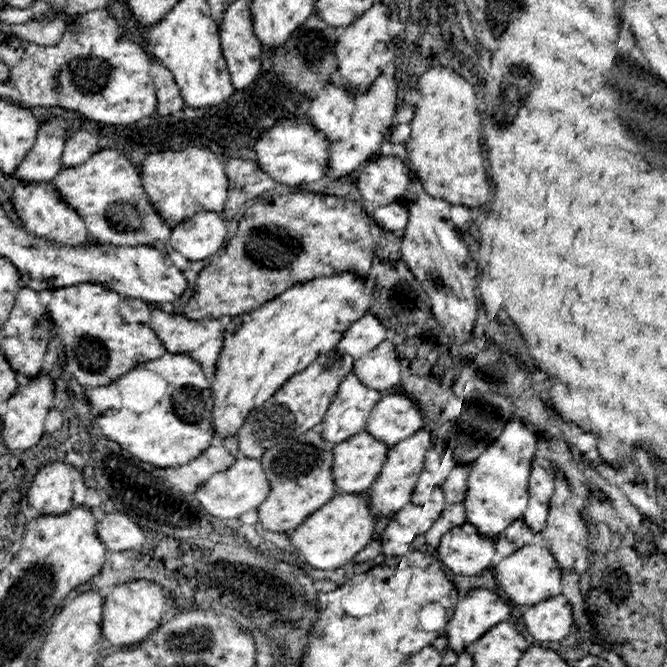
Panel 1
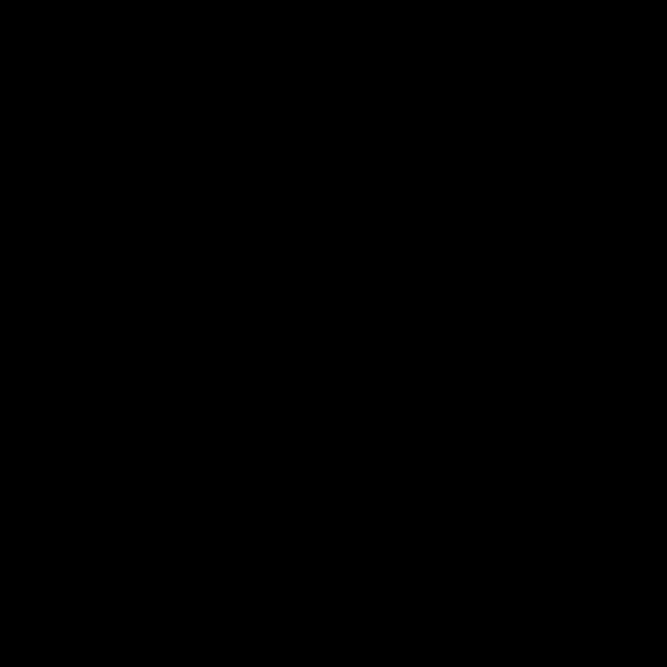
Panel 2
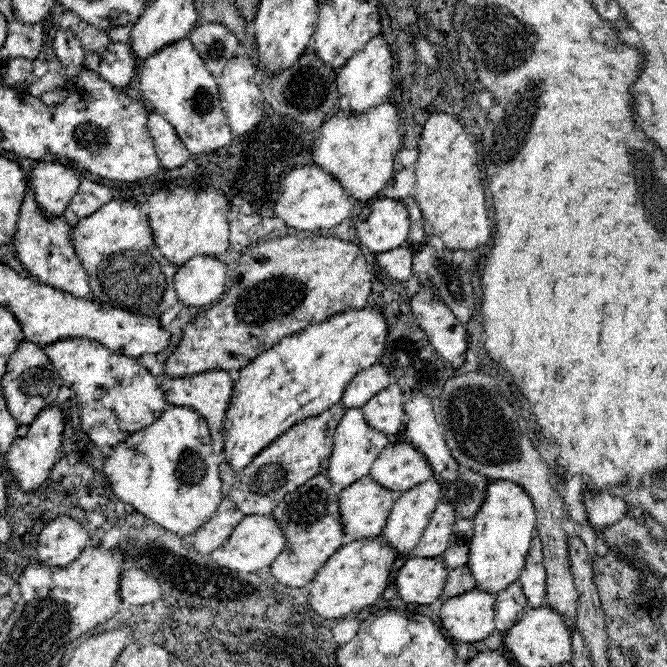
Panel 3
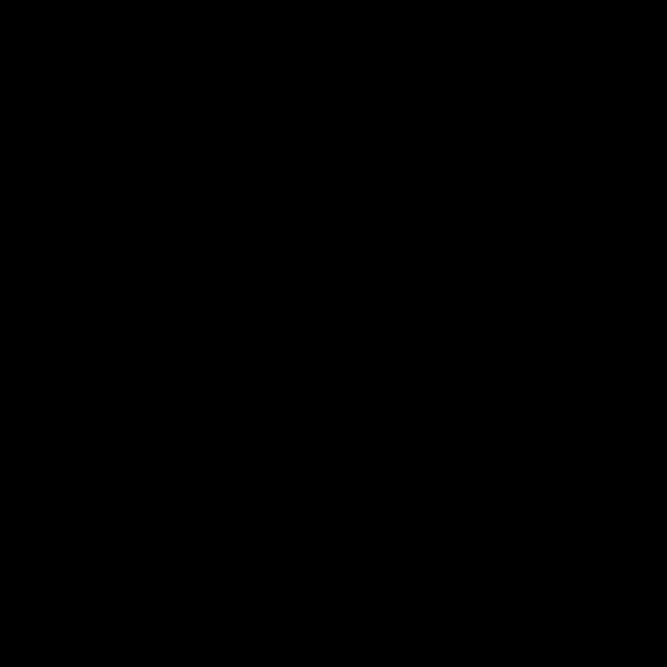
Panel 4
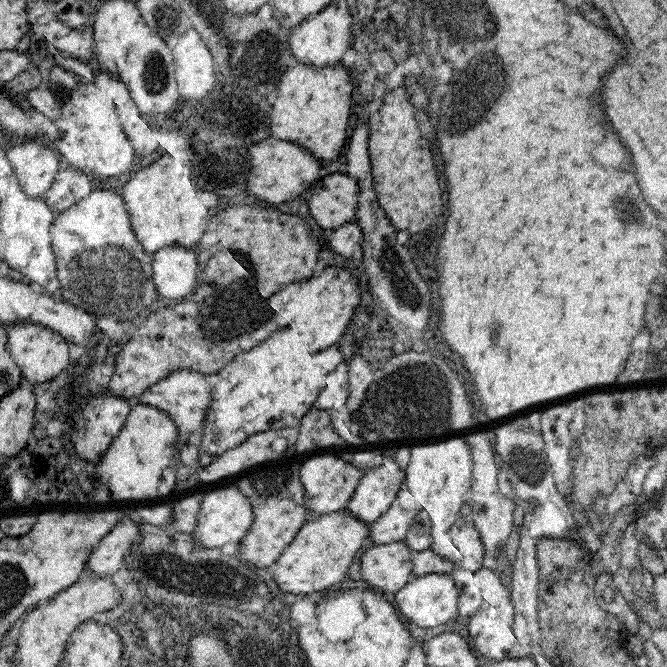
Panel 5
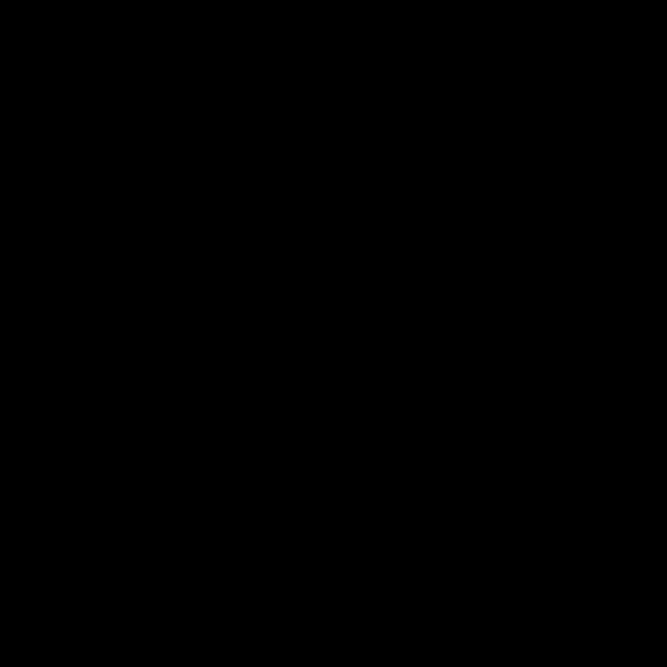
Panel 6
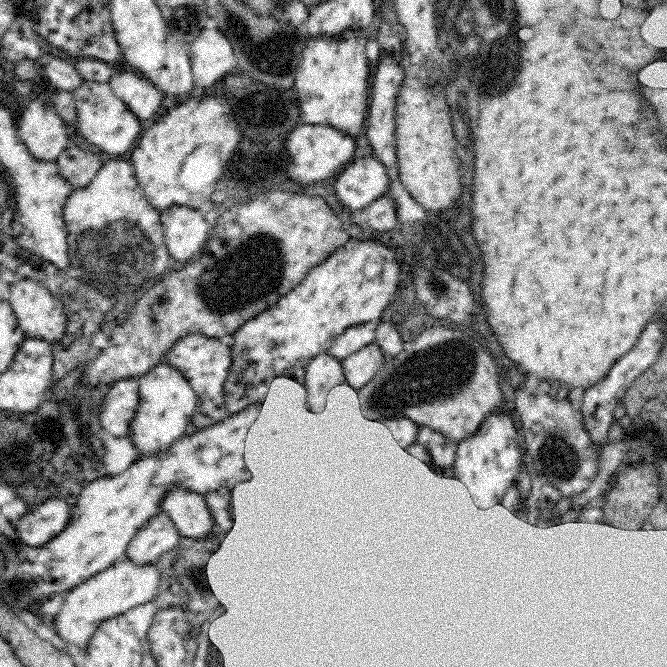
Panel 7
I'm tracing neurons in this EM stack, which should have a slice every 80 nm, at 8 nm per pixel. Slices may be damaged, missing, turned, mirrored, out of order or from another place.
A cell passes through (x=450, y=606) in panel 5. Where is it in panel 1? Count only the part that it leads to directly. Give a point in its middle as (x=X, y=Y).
(x=466, y=551)

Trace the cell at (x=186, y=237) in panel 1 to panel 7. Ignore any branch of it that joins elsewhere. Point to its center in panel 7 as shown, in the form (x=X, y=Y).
(x=185, y=229)

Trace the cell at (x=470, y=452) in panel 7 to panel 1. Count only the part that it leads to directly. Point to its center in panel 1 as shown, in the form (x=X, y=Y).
(x=498, y=489)

